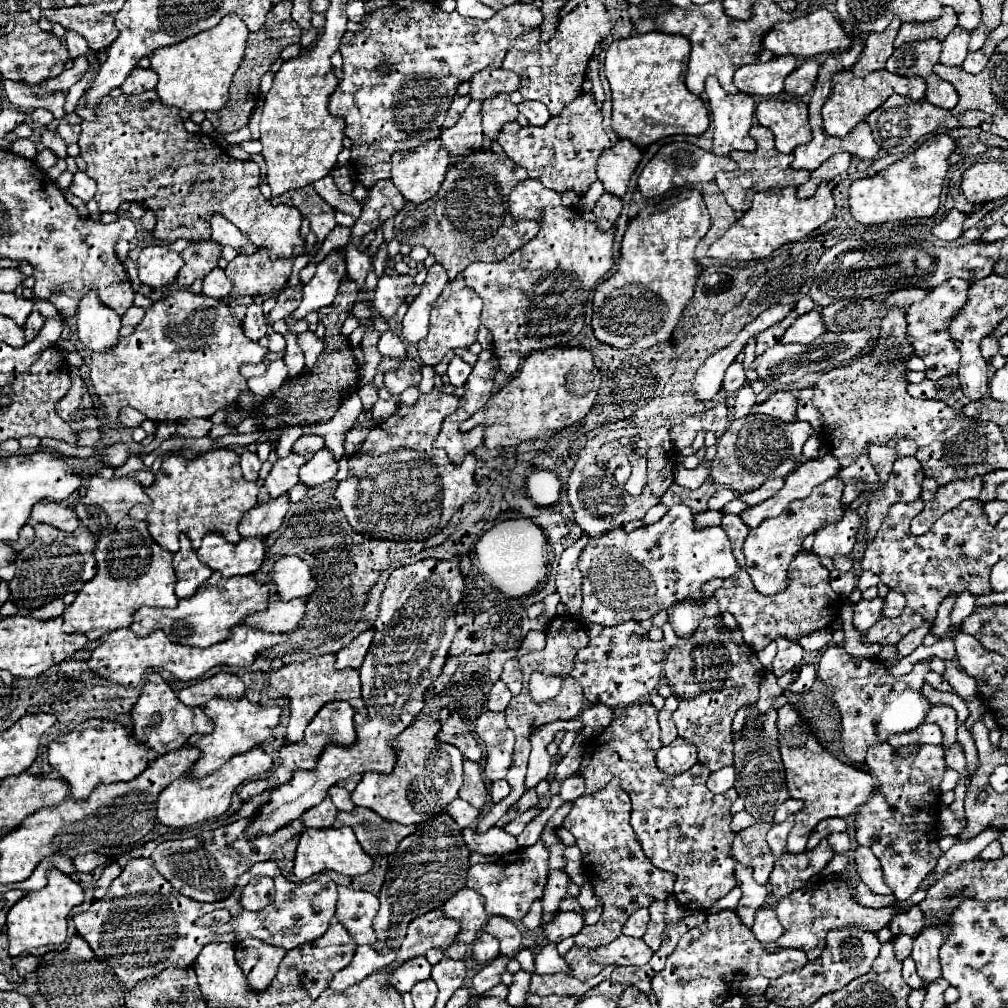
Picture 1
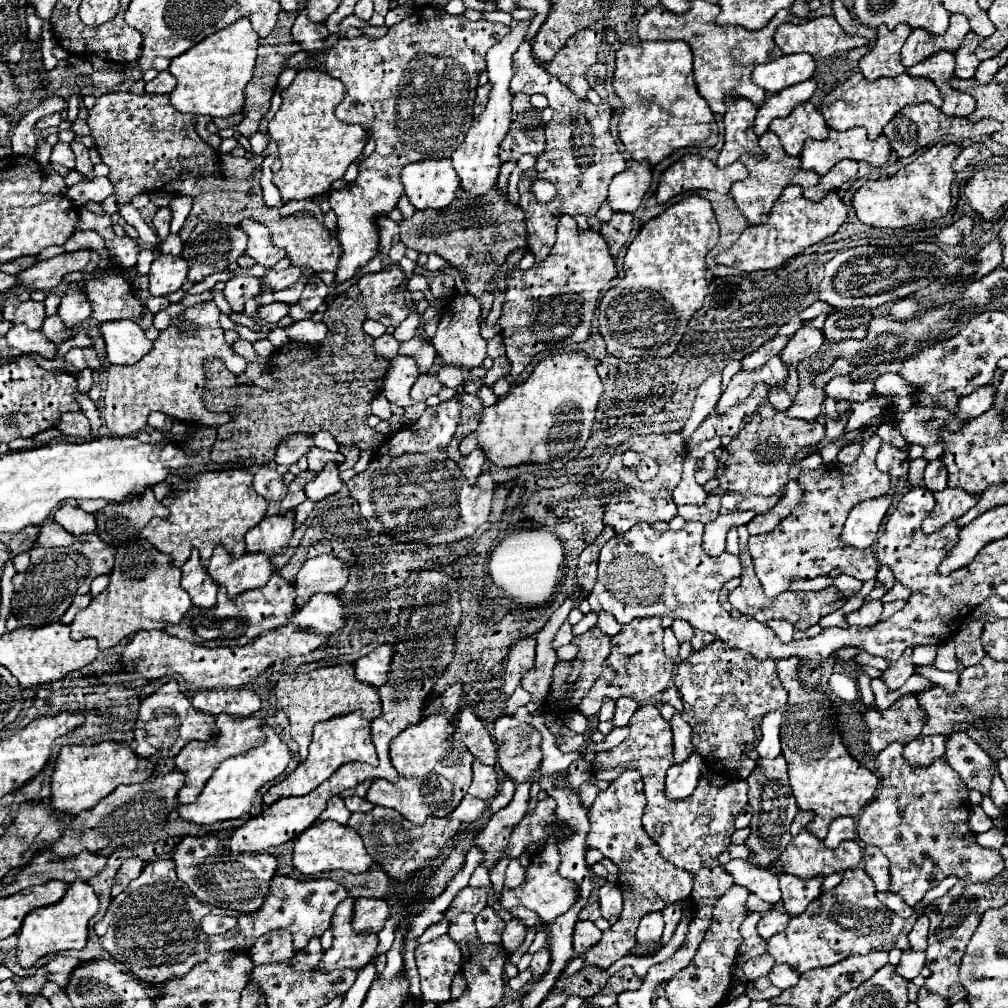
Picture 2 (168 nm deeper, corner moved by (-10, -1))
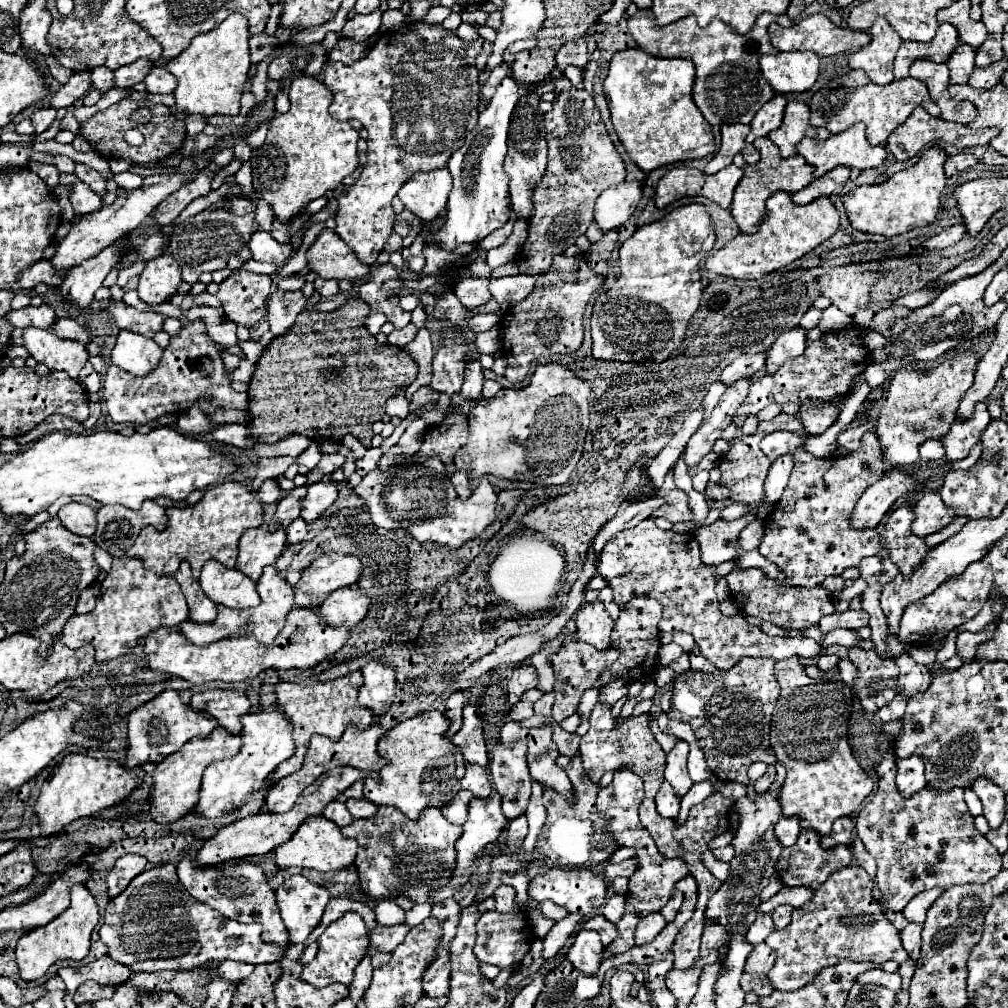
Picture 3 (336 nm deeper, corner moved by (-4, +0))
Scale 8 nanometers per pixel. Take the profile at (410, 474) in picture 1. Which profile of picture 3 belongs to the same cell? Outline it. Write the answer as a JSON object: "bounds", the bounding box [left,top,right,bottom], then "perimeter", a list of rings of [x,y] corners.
{"bounds":[354,456,496,548],"perimeter":[[[410,456],[412,460],[402,466],[380,472],[374,470],[362,478],[362,482],[354,488],[354,492],[366,502],[372,522],[380,528],[396,530],[402,528],[412,534],[418,542],[438,542],[450,548],[460,548],[464,542],[474,540],[496,520],[496,490],[494,486],[482,478],[478,488],[472,492],[468,500],[460,500],[454,492],[450,478],[446,476],[444,464],[438,458],[422,458]]]}

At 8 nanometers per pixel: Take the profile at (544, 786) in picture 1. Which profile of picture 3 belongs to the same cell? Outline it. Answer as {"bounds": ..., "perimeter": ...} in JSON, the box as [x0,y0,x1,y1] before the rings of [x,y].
{"bounds":[530,868,608,914],"perimeter":[[[550,868],[546,874],[536,876],[530,882],[530,898],[542,902],[542,900],[554,900],[556,904],[568,908],[570,912],[578,912],[578,914],[594,914],[608,896],[608,882],[598,876],[596,872],[588,870],[588,868],[572,868],[572,870],[564,870],[564,868]]]}

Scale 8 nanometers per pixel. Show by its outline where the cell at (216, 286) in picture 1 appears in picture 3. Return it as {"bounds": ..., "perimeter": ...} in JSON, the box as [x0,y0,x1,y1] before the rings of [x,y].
{"bounds":[218,270,272,328],"perimeter":[[[236,270],[218,290],[226,316],[246,328],[254,328],[266,316],[266,302],[272,294],[272,278],[266,274]]]}

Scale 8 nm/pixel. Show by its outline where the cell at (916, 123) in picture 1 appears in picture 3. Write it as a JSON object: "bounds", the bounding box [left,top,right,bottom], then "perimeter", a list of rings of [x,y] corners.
{"bounds":[888,106,998,160],"perimeter":[[[918,106],[912,116],[898,128],[890,134],[888,138],[888,150],[894,154],[896,160],[910,160],[914,158],[926,144],[938,140],[938,142],[946,142],[946,144],[952,144],[956,148],[970,148],[970,146],[980,146],[980,144],[988,144],[994,136],[998,136],[998,128],[982,128],[982,130],[972,130],[964,124],[954,124],[954,122],[946,122],[942,118],[934,118],[930,116],[922,106]]]}

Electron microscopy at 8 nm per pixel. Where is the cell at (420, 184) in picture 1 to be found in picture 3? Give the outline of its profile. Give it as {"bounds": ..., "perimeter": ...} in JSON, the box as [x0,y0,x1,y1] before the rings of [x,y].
{"bounds":[398,168,452,222],"perimeter":[[[446,168],[432,172],[416,172],[400,188],[398,198],[422,222],[430,222],[446,210],[450,188],[452,178]]]}

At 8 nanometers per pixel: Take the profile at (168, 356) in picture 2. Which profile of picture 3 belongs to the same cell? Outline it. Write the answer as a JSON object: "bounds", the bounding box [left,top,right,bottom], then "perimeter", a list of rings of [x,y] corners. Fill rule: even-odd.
{"bounds":[104,320,254,424],"perimeter":[[[196,320],[190,322],[188,326],[182,328],[180,336],[174,336],[170,346],[164,350],[162,362],[158,368],[148,374],[148,376],[134,376],[128,372],[118,370],[118,366],[110,366],[104,378],[104,406],[110,414],[110,418],[116,424],[130,422],[130,424],[146,424],[162,414],[182,414],[186,412],[192,404],[200,404],[204,412],[214,412],[218,408],[242,408],[246,410],[248,406],[248,394],[238,394],[230,388],[232,380],[238,382],[250,382],[254,372],[254,364],[248,360],[240,362],[240,368],[236,372],[228,372],[224,368],[224,362],[216,350],[216,344],[210,342],[210,336],[206,334],[204,322]],[[202,358],[210,358],[214,364],[214,370],[208,376],[200,376],[200,370],[196,368],[194,362],[200,362]],[[204,394],[214,394],[214,400],[200,402]]]}

